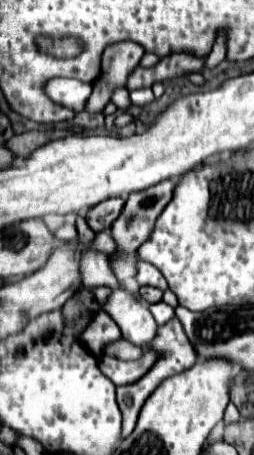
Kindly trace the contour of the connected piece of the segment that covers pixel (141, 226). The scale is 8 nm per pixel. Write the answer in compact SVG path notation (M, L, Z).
M164 180L152 188L146 188L142 192L132 192L130 198L126 200L120 216L116 218L116 222L112 224L112 238L116 240L116 254L108 256L110 260L110 268L114 272L114 276L118 278L118 282L122 284L124 280L128 278L134 278L136 276L136 264L138 264L138 248L140 244L144 244L148 240L148 236L152 234L152 228L154 228L154 222L156 218L162 214L162 210L166 208L166 204L170 202L172 198L172 190L174 190L174 184L170 180Z

